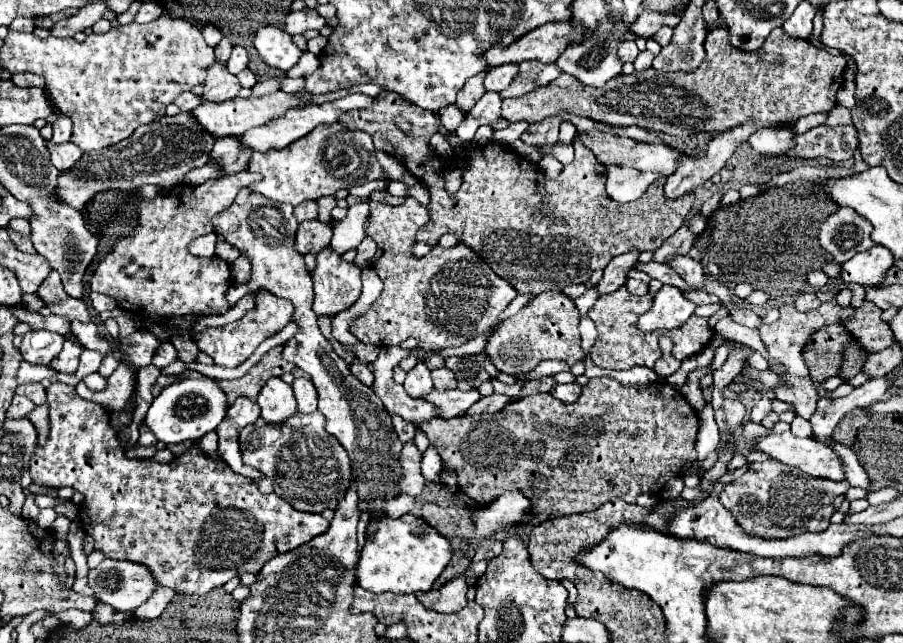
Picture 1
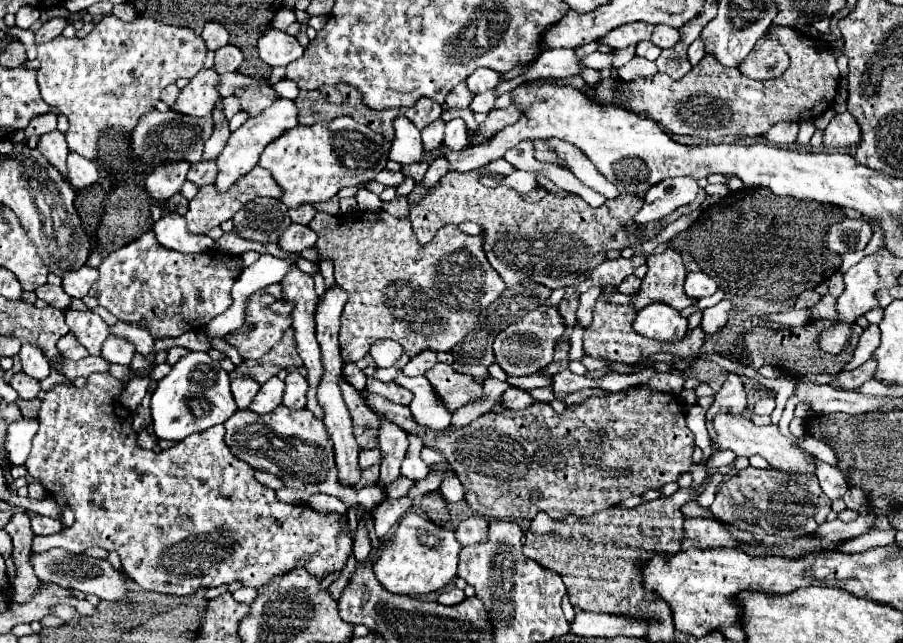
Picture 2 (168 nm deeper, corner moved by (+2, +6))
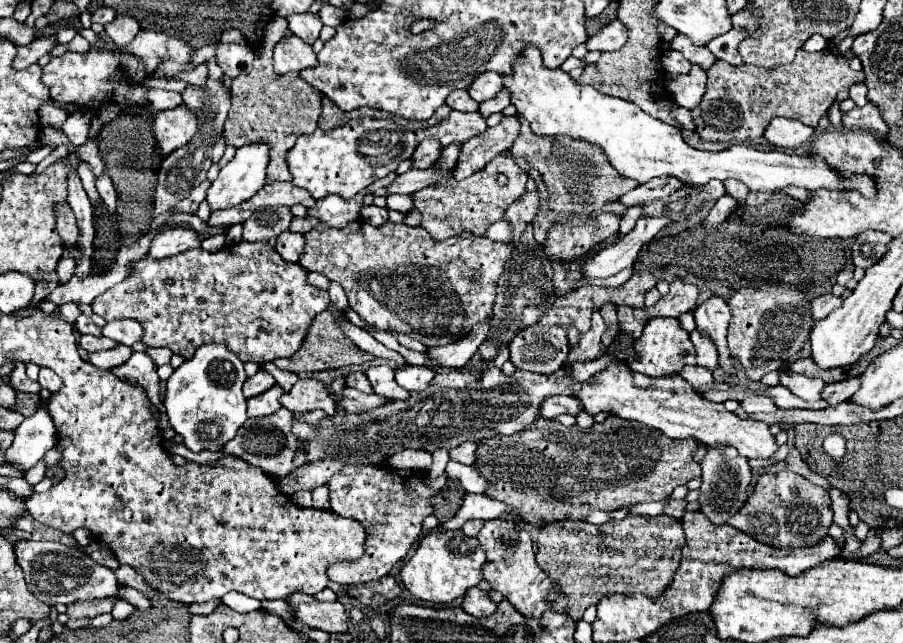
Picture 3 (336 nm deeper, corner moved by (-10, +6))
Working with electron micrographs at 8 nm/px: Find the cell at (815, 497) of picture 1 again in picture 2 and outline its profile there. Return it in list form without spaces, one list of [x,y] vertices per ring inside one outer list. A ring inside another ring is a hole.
[[[748,466],[720,486],[710,510],[718,520],[748,530],[758,538],[766,534],[796,538],[824,524],[830,514],[830,498],[822,492],[816,474],[786,474]]]

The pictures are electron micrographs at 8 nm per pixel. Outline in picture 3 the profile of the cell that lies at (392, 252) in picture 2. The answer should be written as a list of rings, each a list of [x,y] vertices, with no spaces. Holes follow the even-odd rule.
[[[536,192],[524,194],[522,200],[506,210],[506,218],[514,226],[512,244],[494,242],[470,232],[436,242],[420,226],[412,228],[394,222],[376,228],[368,222],[354,220],[340,230],[320,222],[316,230],[304,234],[306,246],[300,264],[308,272],[320,272],[336,280],[344,288],[352,310],[374,328],[382,332],[394,328],[400,334],[420,340],[426,348],[446,346],[466,336],[474,324],[492,316],[498,278],[526,224],[536,216],[536,210]]]

